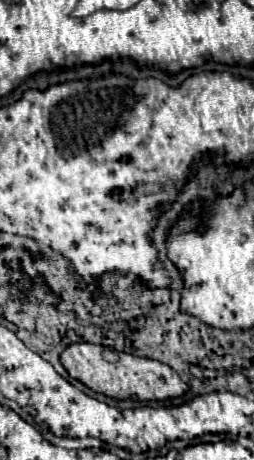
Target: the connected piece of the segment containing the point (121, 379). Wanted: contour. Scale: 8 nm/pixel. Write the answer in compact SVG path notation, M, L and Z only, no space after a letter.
M70 344L60 354L60 362L72 378L80 380L90 390L118 400L166 400L188 392L188 384L168 364L126 352L120 354L118 362L108 362L102 356L102 348L96 344Z

